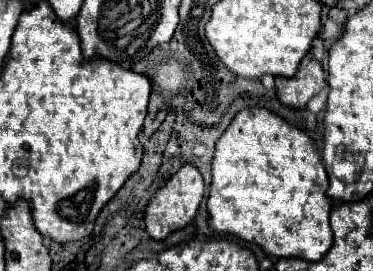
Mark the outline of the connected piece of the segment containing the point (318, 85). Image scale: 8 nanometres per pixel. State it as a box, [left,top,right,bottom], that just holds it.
[275,55,325,109]

